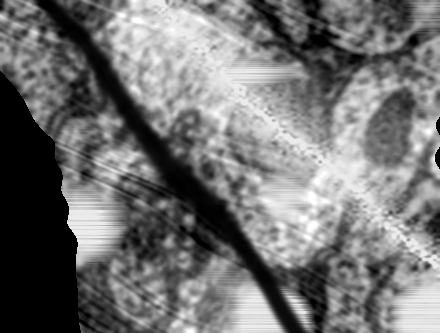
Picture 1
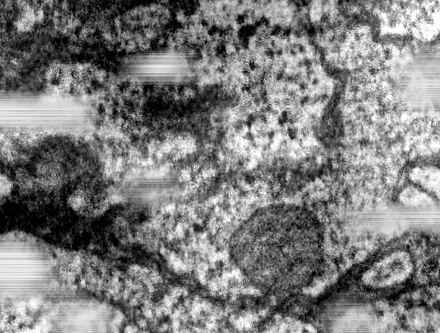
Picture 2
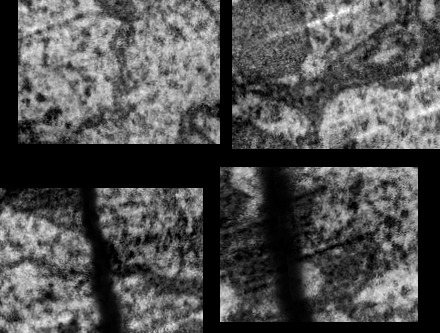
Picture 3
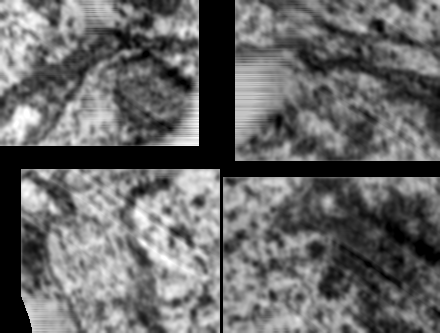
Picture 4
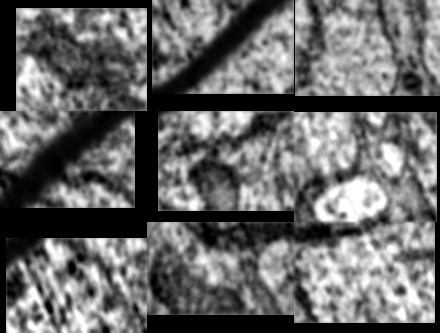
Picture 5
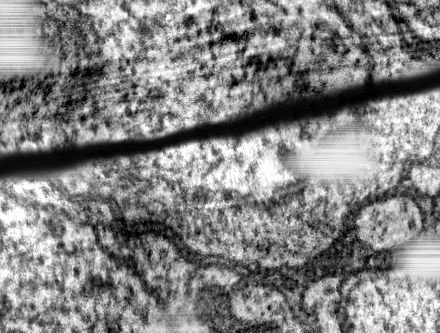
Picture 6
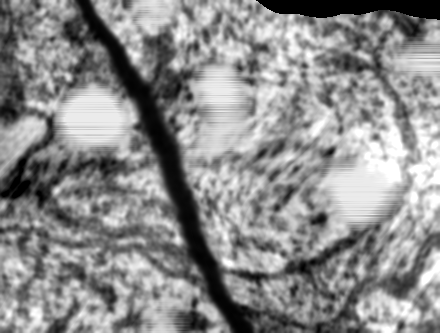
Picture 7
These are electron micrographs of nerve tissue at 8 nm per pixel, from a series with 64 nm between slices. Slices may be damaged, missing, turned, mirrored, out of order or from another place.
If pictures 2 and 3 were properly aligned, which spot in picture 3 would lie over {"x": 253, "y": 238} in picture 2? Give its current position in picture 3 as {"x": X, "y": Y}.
{"x": 236, "y": 24}

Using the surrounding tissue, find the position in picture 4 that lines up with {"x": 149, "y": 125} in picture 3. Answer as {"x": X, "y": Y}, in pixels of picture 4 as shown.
{"x": 107, "y": 200}

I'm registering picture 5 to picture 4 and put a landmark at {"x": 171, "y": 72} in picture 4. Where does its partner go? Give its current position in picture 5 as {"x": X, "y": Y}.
{"x": 193, "y": 194}

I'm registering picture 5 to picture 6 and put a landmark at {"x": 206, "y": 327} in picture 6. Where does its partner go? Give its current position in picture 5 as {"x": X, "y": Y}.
{"x": 163, "y": 292}

